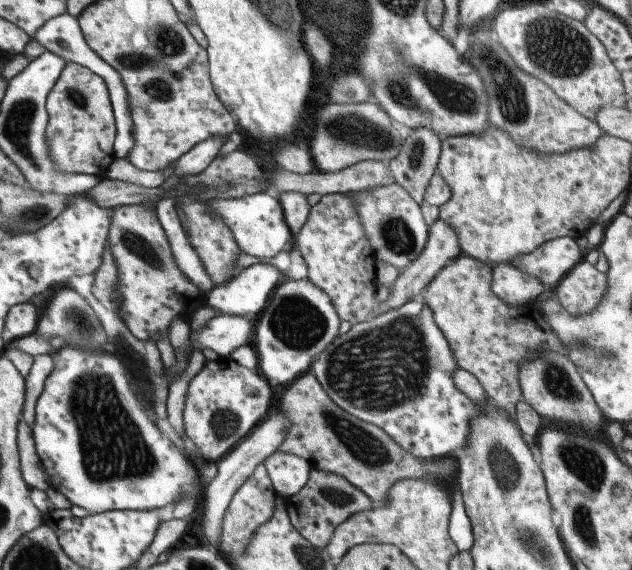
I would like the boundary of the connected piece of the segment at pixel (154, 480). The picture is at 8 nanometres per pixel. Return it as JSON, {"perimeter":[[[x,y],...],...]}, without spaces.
{"perimeter":[[[60,345],[55,355],[56,367],[40,396],[33,426],[39,458],[52,488],[64,495],[71,505],[82,507],[91,515],[117,509],[160,509],[177,502],[177,498],[188,492],[199,498],[201,476],[196,464],[180,452],[174,442],[162,436],[151,409],[140,398],[136,386],[126,376],[124,364],[114,354]]]}

